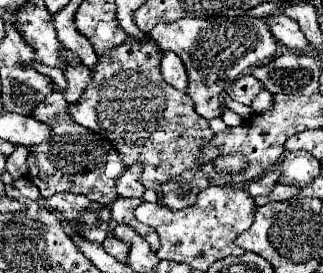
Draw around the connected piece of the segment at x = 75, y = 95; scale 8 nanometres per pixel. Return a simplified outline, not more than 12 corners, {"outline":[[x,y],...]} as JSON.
{"outline":[[67,52],[73,62],[67,68],[65,100],[77,104],[93,82],[91,70],[83,68]]}

